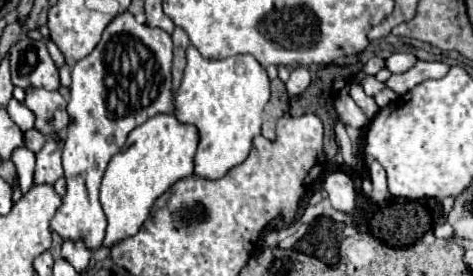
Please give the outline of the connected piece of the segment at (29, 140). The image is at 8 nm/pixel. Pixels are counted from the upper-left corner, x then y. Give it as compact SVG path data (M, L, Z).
M28 129L24 133L24 145L30 149L30 151L40 151L42 145L46 143L46 137L42 137L42 133L38 133L38 129Z

